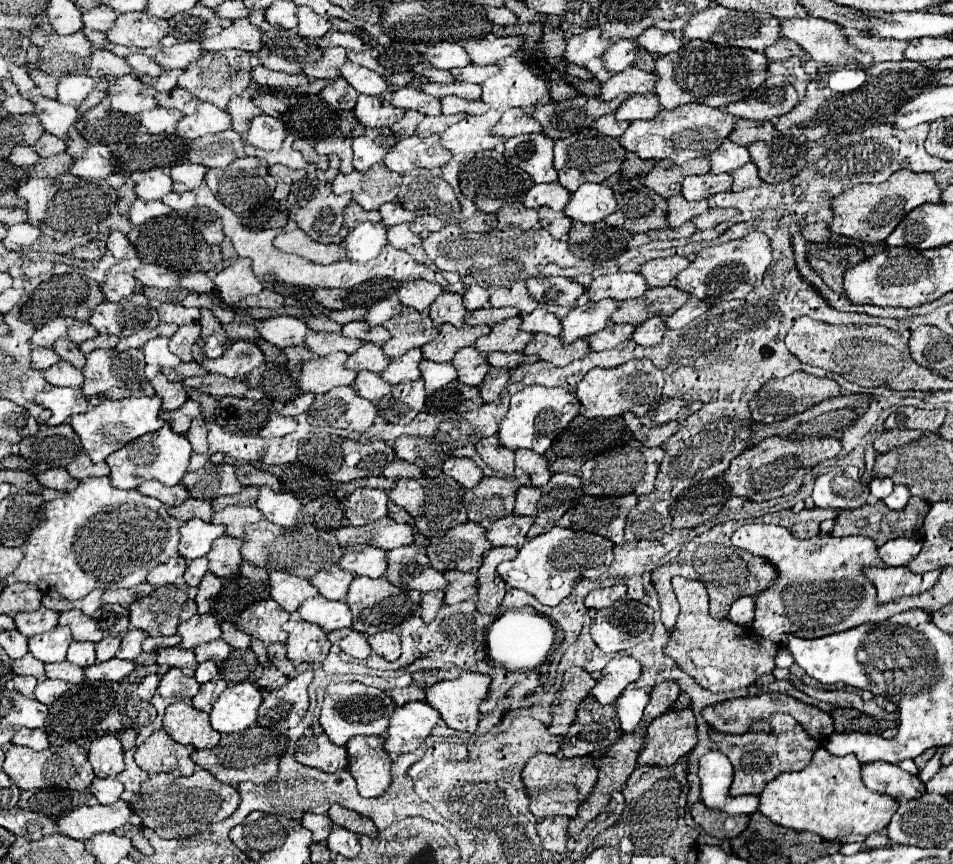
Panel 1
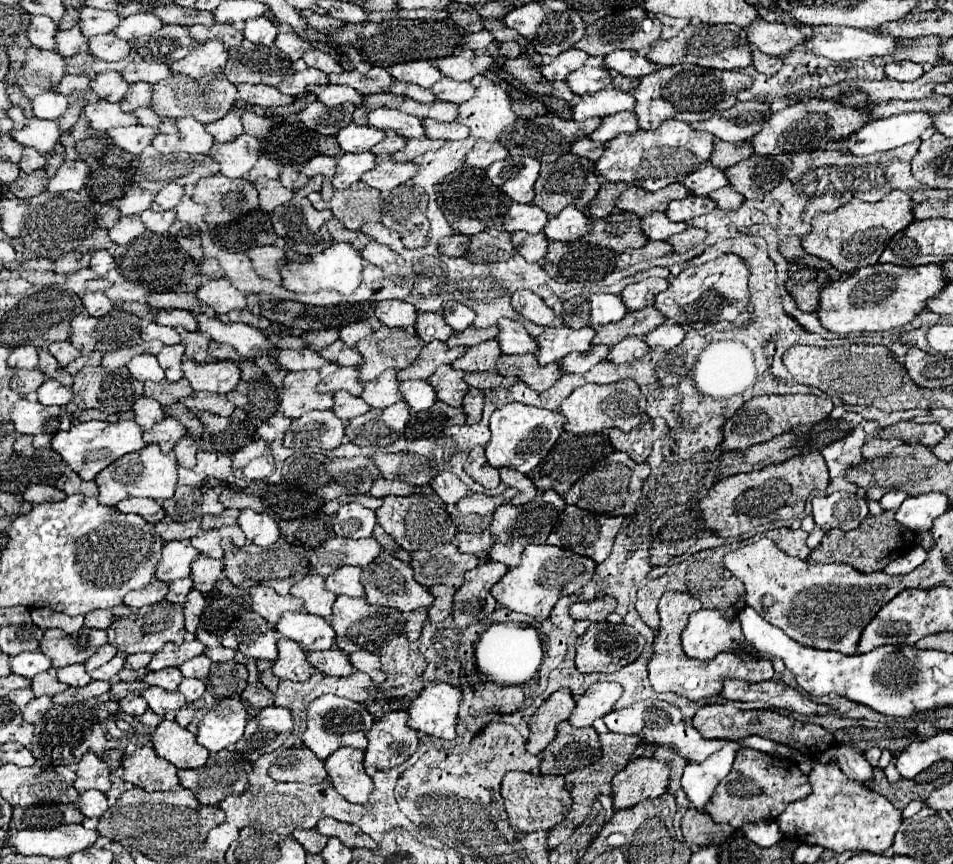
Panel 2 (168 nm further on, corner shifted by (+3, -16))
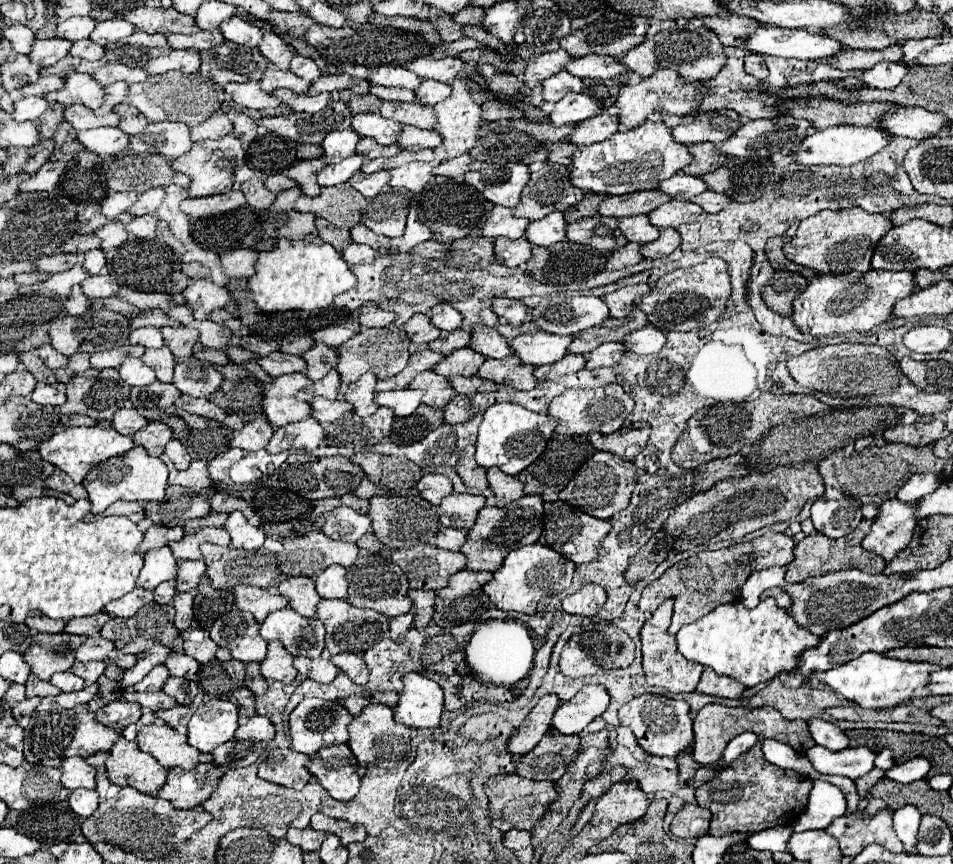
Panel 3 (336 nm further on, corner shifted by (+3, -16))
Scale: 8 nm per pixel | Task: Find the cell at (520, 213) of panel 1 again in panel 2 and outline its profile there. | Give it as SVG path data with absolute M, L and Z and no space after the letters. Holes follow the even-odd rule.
M490 228L476 236L470 236L466 258L470 258L472 262L498 262L508 260L512 252L512 232L506 232L502 228Z

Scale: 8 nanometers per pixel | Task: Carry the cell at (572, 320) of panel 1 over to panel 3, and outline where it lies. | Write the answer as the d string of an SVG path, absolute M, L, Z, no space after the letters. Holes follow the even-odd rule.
M528 332L510 340L510 348L514 350L514 354L522 364L542 366L542 364L554 364L556 360L560 360L566 354L566 348L570 342L572 342L572 336Z

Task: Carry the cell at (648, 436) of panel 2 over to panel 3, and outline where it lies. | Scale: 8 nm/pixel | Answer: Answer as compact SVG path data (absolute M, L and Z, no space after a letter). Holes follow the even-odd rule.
M634 422L628 426L622 426L618 432L612 434L588 434L588 442L596 448L596 450L606 450L612 454L618 454L622 458L626 458L626 450L630 448L644 448L650 436L650 424L648 422Z

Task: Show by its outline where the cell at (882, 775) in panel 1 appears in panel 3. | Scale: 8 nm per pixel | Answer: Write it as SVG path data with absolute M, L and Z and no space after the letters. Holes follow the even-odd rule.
M812 718L808 722L808 728L810 728L810 734L812 734L816 744L820 744L820 746L824 746L828 750L844 750L844 748L848 748L846 734L834 722Z

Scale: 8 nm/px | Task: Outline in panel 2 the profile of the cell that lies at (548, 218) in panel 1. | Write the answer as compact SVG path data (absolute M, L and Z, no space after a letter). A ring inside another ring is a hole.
M514 232L514 242L516 250L528 260L528 262L538 262L546 256L550 240L546 240L546 234L528 234L528 232Z

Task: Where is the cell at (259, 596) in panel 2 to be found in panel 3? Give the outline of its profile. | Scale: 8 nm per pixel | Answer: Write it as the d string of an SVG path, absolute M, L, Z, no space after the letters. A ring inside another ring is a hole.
M234 586L232 594L234 594L234 604L240 610L254 614L258 622L262 622L270 612L288 606L288 600L284 596L270 594L268 590L256 586Z

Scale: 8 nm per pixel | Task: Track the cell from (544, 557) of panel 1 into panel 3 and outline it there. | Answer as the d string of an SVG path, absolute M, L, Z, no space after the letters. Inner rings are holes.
M536 542L532 546L522 546L518 550L512 550L502 562L502 568L494 572L494 578L486 582L482 590L496 604L498 610L534 614L536 604L546 596L566 590L572 582L572 576L574 576L574 564L570 560L566 560L552 548Z

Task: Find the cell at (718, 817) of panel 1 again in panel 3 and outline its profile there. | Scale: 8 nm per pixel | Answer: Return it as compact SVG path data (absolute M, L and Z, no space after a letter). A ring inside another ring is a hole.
M684 804L674 820L670 822L670 832L676 838L700 838L708 834L710 826L710 810L702 808L698 804Z

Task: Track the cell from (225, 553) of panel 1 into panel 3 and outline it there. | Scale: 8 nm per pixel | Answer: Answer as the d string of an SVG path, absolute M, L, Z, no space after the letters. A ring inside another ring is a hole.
M188 560L178 562L178 574L174 578L174 586L178 592L192 592L196 590L200 578L206 572L206 564L202 560Z

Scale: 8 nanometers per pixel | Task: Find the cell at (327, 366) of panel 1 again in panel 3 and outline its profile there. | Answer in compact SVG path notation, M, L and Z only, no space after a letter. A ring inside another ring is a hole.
M288 374L276 378L270 384L262 398L262 408L270 424L278 428L290 422L306 420L310 416L308 402L300 402L296 398L296 392L300 392L306 386L306 382L308 378L304 374Z

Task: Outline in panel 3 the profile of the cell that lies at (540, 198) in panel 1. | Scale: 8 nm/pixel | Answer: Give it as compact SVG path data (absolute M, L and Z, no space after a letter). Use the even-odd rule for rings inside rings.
M494 206L494 208L488 212L486 222L480 226L480 230L482 230L482 236L488 236L488 238L504 236L504 238L516 240L516 238L520 238L520 236L524 234L528 222L530 222L530 220L526 220L526 218L516 218L516 216L512 216L512 210L510 210L510 208Z

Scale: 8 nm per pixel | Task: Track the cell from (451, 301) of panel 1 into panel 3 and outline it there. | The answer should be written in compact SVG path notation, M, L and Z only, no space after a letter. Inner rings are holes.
M414 314L404 324L404 332L408 334L408 338L414 344L428 344L428 342L432 342L432 340L436 340L440 336L440 330L430 324L426 314Z

